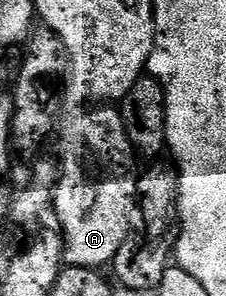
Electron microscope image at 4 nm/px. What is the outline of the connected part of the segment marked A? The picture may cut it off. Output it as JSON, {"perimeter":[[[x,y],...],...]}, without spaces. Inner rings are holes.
{"perimeter":[[[92,107],[87,111],[77,112],[73,117],[76,118],[74,118],[73,121],[65,127],[65,129],[63,126],[63,128],[61,128],[58,133],[58,138],[60,137],[60,153],[62,156],[64,156],[64,174],[61,175],[60,182],[58,182],[57,185],[55,182],[54,185],[54,213],[56,209],[56,217],[58,220],[60,220],[58,229],[64,239],[64,265],[68,267],[77,265],[83,269],[94,269],[100,271],[105,268],[103,265],[111,266],[113,262],[115,262],[118,251],[122,247],[122,243],[128,234],[132,206],[136,203],[136,178],[138,176],[138,168],[136,169],[136,159],[138,159],[138,153],[135,149],[132,148],[131,141],[127,137],[123,115],[119,108]]]}

